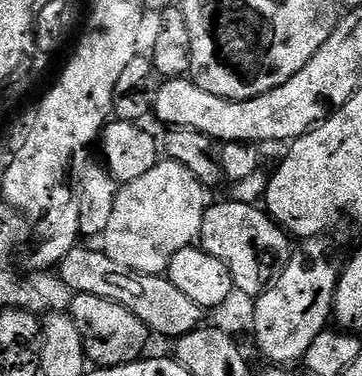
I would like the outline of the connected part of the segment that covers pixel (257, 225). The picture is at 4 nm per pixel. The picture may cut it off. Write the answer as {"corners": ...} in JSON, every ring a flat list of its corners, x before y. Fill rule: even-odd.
{"corners":[[224,201,211,204,206,208,200,236,198,238,201,248,220,259,229,269,233,277,235,290,244,293,248,299,259,297,271,285,273,281,286,269,292,252,291,234,287,233,283,226,279,225,274,218,263,208,244,203,242,201]]}

